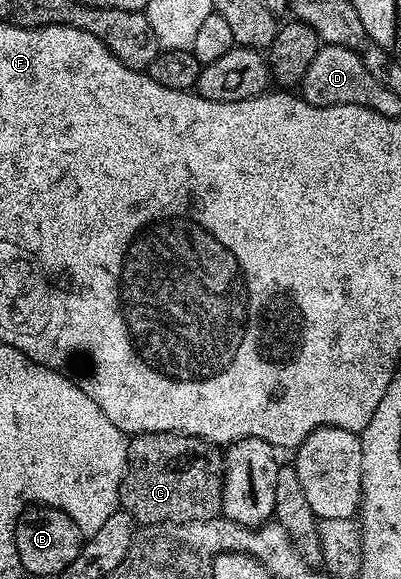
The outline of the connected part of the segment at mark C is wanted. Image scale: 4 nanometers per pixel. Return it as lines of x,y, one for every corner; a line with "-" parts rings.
136,434
126,447
126,471
120,484
118,501
135,523
159,526
169,522
195,522
222,514
222,476
224,454
215,443
190,434

